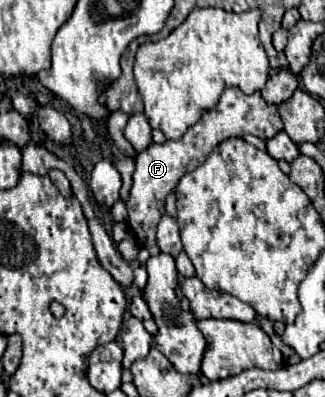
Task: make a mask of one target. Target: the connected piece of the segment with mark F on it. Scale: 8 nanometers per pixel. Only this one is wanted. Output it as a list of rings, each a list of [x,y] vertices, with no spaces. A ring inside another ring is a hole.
[[[227,87],[219,99],[219,103],[203,111],[201,119],[185,131],[185,135],[177,141],[167,139],[165,143],[151,143],[143,153],[137,155],[137,167],[133,173],[133,187],[131,197],[127,201],[129,211],[129,225],[137,237],[137,243],[145,247],[151,255],[159,253],[157,241],[155,241],[155,229],[165,213],[165,199],[169,193],[175,191],[179,179],[193,171],[199,163],[205,163],[209,153],[219,145],[221,141],[229,137],[241,137],[245,133],[251,133],[259,139],[271,139],[283,129],[281,117],[277,113],[277,105],[271,105],[263,99],[261,91],[255,91],[251,95],[245,95],[237,87]]]

